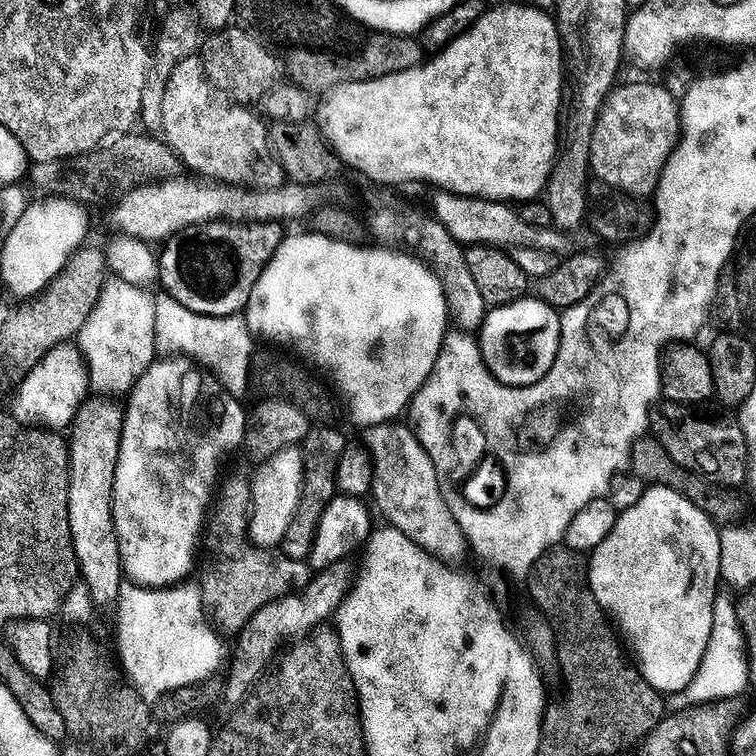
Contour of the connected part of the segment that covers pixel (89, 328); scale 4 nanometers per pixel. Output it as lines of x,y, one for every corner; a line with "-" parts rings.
89,311
87,320
78,329
78,349
88,367
91,391
104,398
119,397
119,392
129,393
146,369
157,363
155,324
148,320
148,312
100,312
94,316

